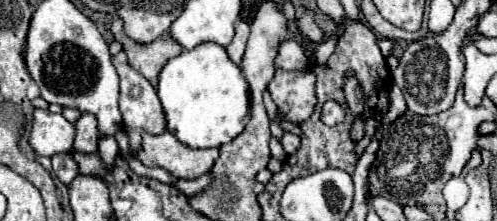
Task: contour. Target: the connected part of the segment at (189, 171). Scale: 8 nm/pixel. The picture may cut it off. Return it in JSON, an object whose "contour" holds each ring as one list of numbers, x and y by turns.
{"contour":[[169,130,163,134,143,134,141,146,143,150,137,158,143,166,161,166,183,180,193,180,207,174,219,156,219,148,191,150,189,146,183,146,183,142,179,142]]}

